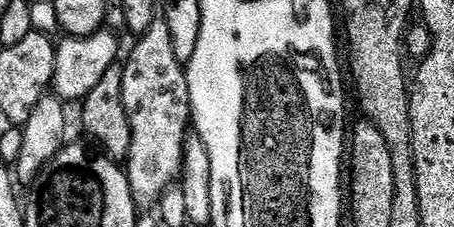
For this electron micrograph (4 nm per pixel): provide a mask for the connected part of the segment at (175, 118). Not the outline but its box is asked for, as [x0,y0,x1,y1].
[123,16,193,208]

